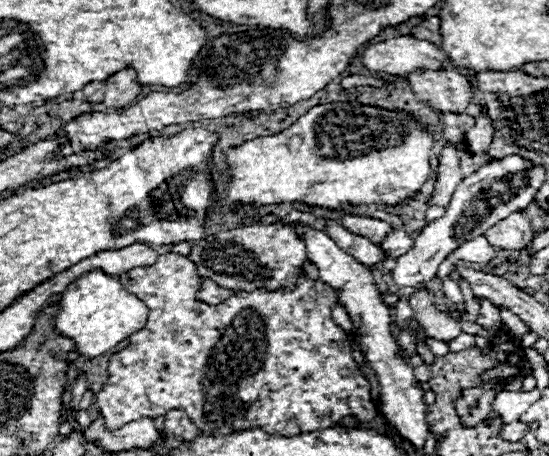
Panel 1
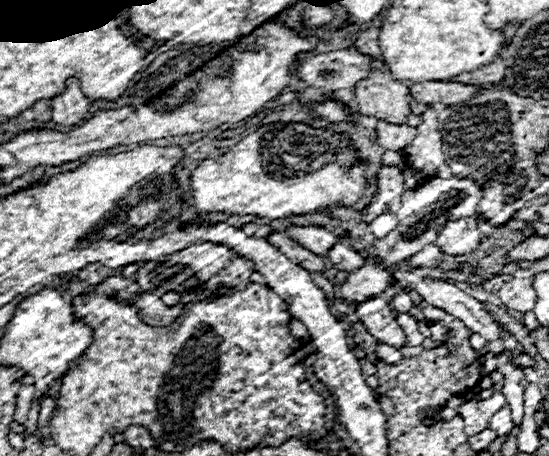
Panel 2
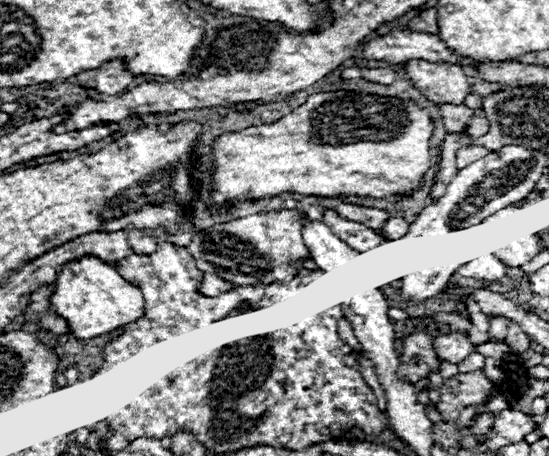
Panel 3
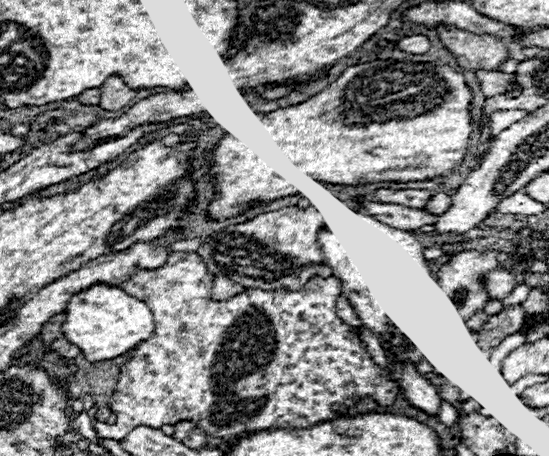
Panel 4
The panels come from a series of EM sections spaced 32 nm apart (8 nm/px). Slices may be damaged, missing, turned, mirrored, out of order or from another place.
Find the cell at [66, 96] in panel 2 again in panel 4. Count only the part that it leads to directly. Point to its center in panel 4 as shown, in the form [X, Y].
[116, 96]

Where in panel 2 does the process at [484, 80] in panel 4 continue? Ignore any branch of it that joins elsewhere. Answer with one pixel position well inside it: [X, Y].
[393, 138]

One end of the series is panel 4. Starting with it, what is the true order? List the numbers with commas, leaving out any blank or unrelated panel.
4, 3, 1, 2

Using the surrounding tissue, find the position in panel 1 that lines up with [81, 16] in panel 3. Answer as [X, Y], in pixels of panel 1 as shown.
[87, 30]

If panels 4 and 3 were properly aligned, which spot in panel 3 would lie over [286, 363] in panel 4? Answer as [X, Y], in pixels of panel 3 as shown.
[282, 383]

